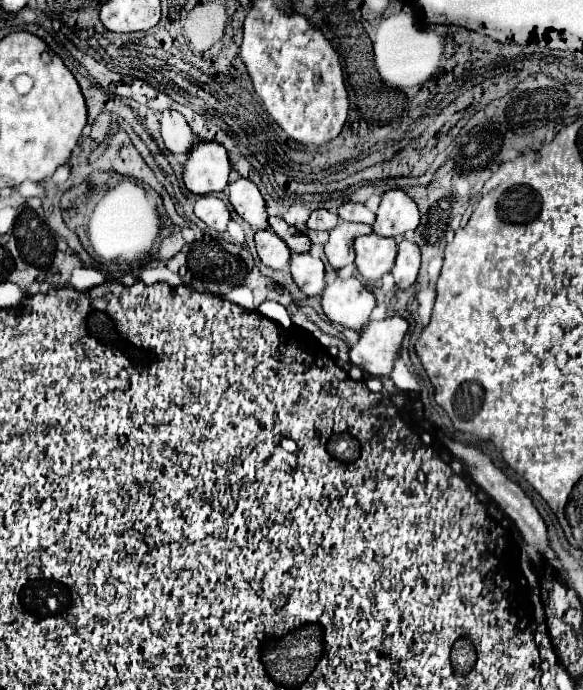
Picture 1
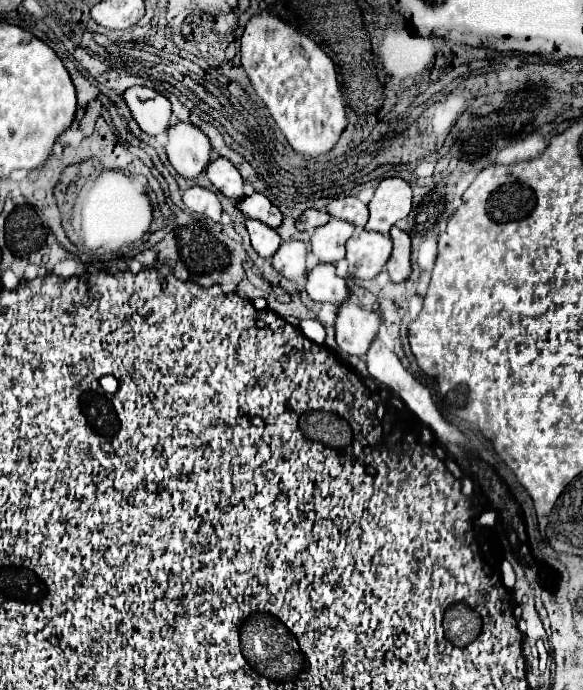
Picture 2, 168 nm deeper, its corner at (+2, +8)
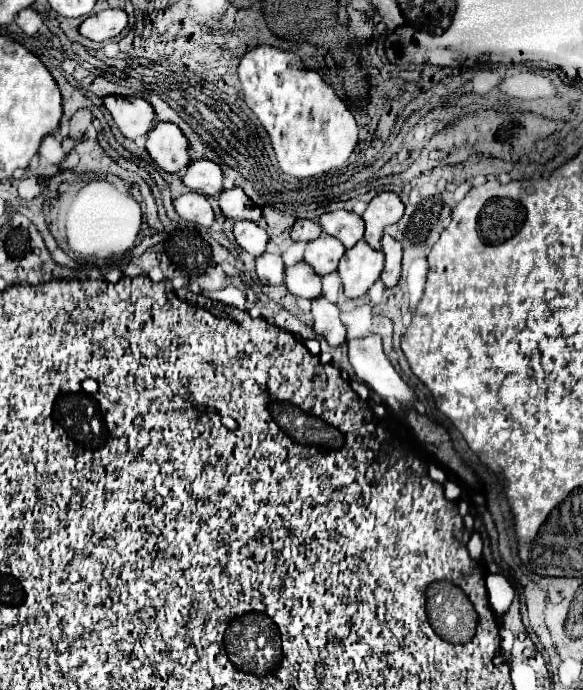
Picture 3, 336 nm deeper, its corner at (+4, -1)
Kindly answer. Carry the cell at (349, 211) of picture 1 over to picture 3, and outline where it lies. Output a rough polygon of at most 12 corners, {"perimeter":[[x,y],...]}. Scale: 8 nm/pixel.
{"perimeter":[[348,210],[320,216],[326,234],[352,248],[364,234],[364,220]]}

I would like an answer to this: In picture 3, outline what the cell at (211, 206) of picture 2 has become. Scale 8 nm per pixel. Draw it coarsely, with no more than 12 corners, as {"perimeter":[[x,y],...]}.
{"perimeter":[[198,192],[176,198],[180,218],[210,228],[214,222],[208,198]]}

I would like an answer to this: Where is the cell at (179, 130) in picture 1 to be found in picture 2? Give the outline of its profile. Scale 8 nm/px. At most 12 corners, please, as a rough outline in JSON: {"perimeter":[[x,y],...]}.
{"perimeter":[[154,89],[124,93],[140,129],[160,135],[170,129],[172,105]]}

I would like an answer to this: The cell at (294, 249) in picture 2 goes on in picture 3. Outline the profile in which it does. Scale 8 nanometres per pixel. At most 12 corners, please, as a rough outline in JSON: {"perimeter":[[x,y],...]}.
{"perimeter":[[274,254],[256,258],[256,274],[268,286],[284,280],[284,262]]}

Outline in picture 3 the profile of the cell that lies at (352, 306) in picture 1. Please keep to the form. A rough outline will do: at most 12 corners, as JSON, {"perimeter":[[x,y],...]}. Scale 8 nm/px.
{"perimeter":[[302,260],[284,270],[290,294],[318,298],[320,276]]}

